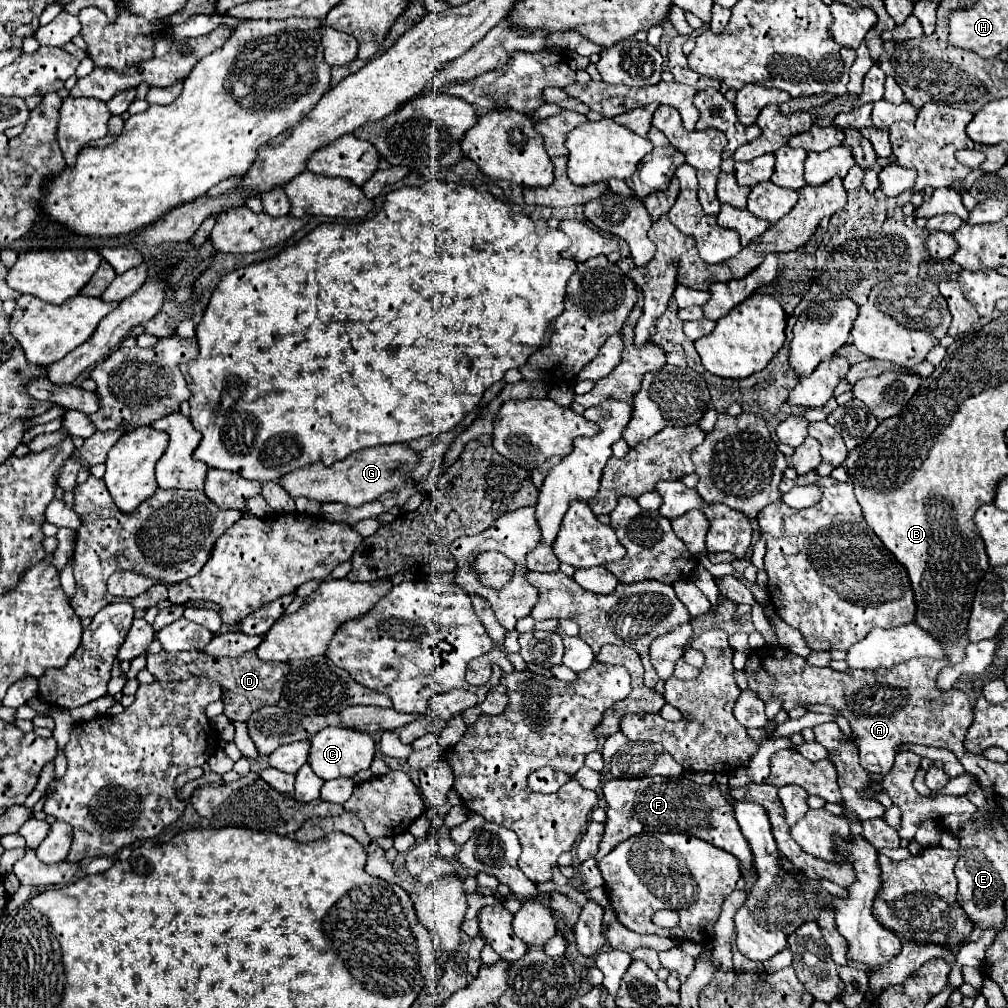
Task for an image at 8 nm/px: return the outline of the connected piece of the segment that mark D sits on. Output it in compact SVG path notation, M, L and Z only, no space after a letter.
M163 651L159 655L147 653L147 669L159 681L181 681L189 677L207 677L221 687L227 689L225 697L225 715L231 721L249 721L249 717L267 705L279 705L283 709L301 713L301 715L325 715L325 713L341 713L351 705L377 705L377 707L391 707L391 699L387 695L375 693L357 681L343 669L339 669L329 657L321 655L315 659L303 659L291 663L271 663L261 661L255 651L241 655L239 659L233 657L209 657L201 651L189 653L169 653Z

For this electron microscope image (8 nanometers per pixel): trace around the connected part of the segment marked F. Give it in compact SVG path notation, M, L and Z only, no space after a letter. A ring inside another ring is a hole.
M637 777L637 779L611 779L603 785L603 799L607 803L605 835L599 845L597 861L601 861L617 843L637 833L685 833L699 837L727 853L735 855L747 869L753 867L753 853L749 841L741 833L733 815L733 805L713 785L697 785L685 777Z

